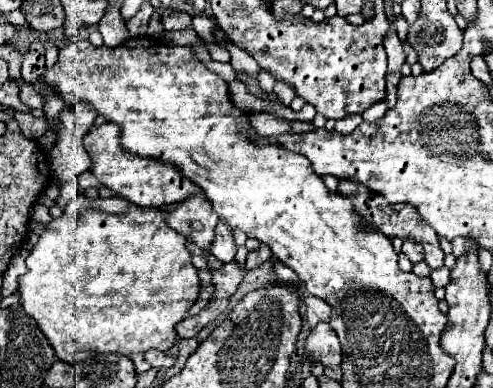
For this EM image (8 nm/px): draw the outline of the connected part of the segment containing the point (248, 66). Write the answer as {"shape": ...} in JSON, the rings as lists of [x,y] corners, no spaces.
{"shape":[[[229,46],[229,54],[231,54],[229,64],[233,66],[235,74],[247,74],[247,76],[253,76],[253,78],[259,76],[261,68],[255,64],[255,60],[245,50],[241,50],[239,46]]]}

